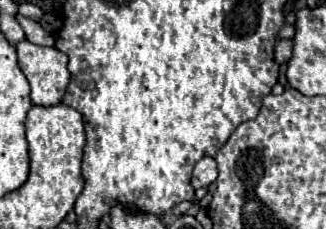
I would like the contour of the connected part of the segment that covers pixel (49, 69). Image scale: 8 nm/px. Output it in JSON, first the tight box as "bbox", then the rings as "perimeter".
{"bbox":[17,40,69,106],"perimeter":[[[27,40],[17,46],[19,68],[29,80],[31,100],[39,106],[59,104],[69,84],[67,56],[57,48],[43,48]]]}

